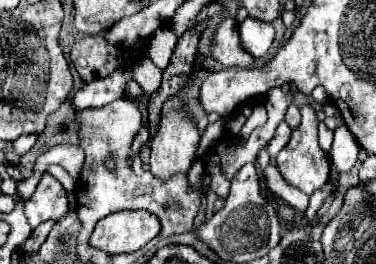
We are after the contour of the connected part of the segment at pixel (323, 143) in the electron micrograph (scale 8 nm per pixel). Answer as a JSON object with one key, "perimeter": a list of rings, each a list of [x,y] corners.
{"perimeter":[[[320,123],[318,135],[320,135],[320,147],[322,147],[322,151],[324,153],[330,153],[330,147],[332,147],[332,131],[326,129],[324,123]]]}

